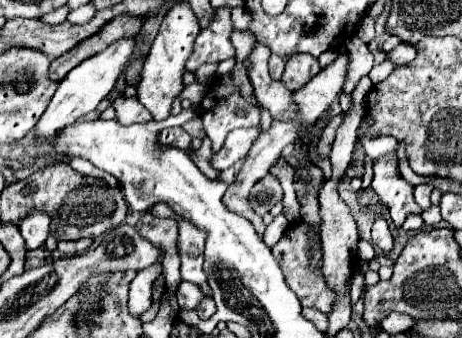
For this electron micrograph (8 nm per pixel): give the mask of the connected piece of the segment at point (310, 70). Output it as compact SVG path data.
M292 54L286 60L286 70L284 70L282 82L286 84L288 90L296 90L296 88L304 86L318 72L320 72L318 58L314 58L310 54Z

